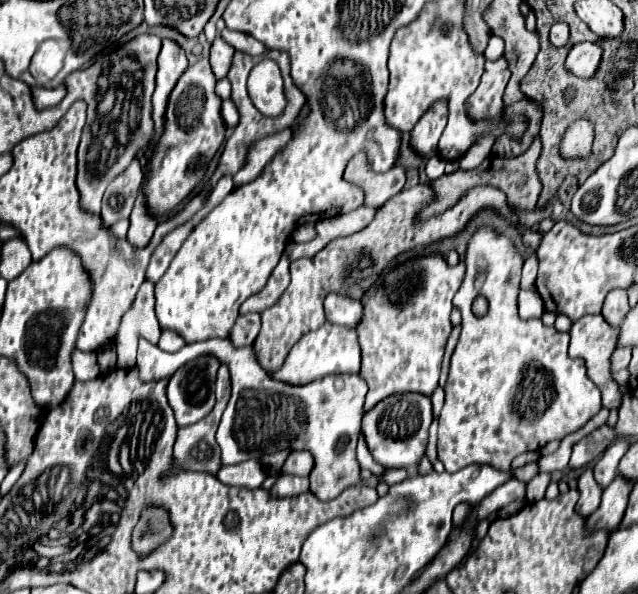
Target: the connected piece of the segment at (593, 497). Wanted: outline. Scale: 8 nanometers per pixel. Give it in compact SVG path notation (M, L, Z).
M587 467L579 479L577 479L577 491L579 491L579 501L577 501L577 511L581 515L591 515L597 507L599 507L599 499L601 499L601 485L593 479L593 469Z

